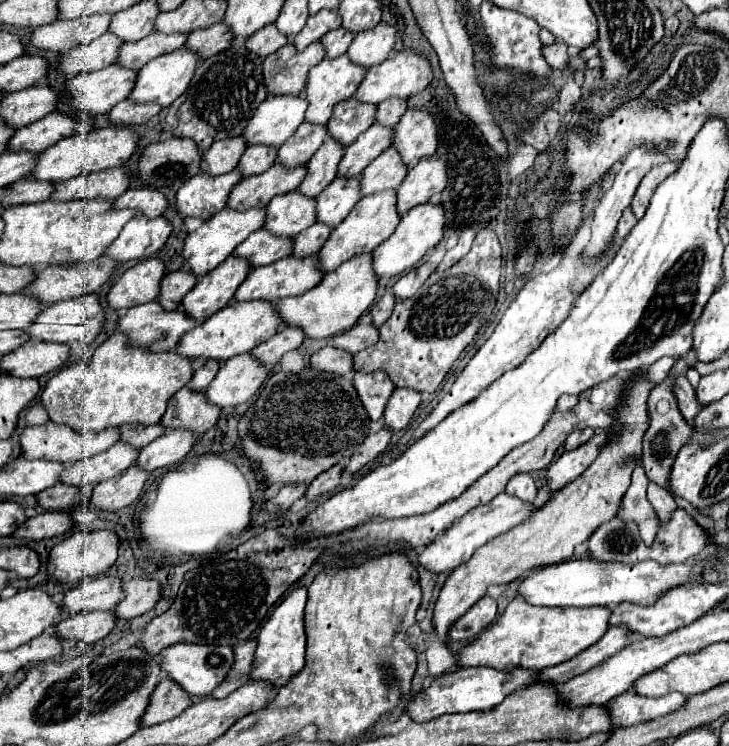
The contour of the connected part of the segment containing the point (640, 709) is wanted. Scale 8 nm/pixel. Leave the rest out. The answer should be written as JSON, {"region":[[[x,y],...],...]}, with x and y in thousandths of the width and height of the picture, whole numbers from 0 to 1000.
{"region":[[[853,929],[845,937],[834,940],[834,948],[842,975],[861,975],[911,961],[916,956],[927,956],[941,945],[941,937],[944,934],[938,929],[916,929],[903,937],[881,934],[872,929]]]}

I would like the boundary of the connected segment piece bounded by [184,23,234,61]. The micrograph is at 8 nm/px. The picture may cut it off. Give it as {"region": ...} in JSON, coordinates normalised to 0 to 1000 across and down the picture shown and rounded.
{"region":[[[296,31],[285,39],[274,39],[274,42],[263,42],[255,52],[255,66],[263,66],[266,71],[272,71],[272,79],[280,82],[307,66],[316,63],[318,58],[318,44],[313,42],[313,36],[307,31]]]}

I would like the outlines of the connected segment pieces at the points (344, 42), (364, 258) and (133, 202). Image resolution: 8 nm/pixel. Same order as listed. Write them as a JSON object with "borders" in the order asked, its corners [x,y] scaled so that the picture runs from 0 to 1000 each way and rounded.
{"borders":[[[[469,36],[447,44],[447,47],[439,52],[439,58],[442,58],[444,68],[447,68],[447,79],[458,79],[458,76],[472,74],[475,66],[477,66],[477,60],[480,60],[480,55],[483,55],[480,42],[475,42],[475,39],[469,39]]],[[[491,342],[464,358],[458,366],[447,366],[444,374],[412,398],[392,398],[376,406],[379,420],[390,436],[409,436],[425,454],[447,454],[480,441],[491,425],[508,414],[516,398],[516,369],[510,361],[510,342]]],[[[206,253],[173,256],[162,267],[156,267],[156,277],[159,280],[187,280],[189,286],[211,294],[225,286],[228,264],[219,256],[206,256]]]]}

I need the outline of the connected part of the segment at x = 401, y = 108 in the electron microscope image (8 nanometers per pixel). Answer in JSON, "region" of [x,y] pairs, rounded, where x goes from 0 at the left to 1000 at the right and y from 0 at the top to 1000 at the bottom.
{"region":[[[554,133],[524,135],[524,138],[519,138],[513,165],[521,165],[524,170],[540,170],[554,149],[557,149],[557,135]]]}

